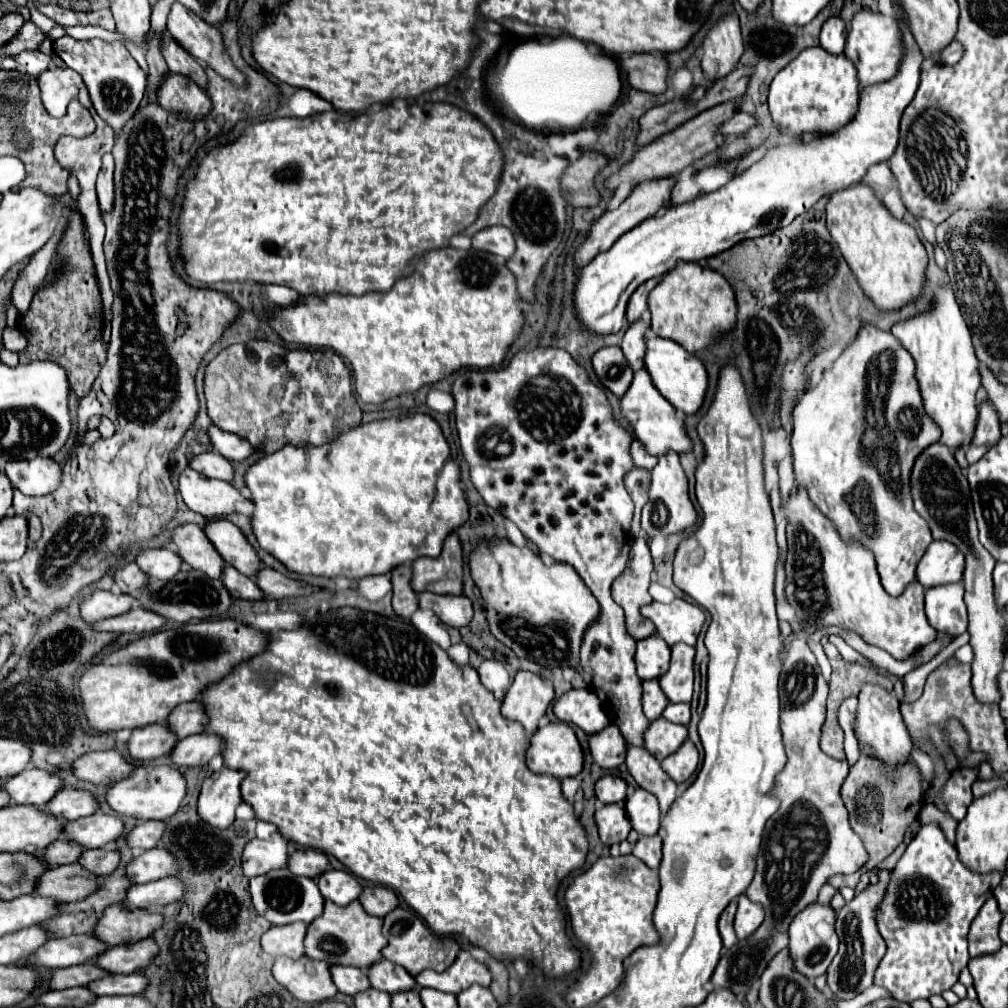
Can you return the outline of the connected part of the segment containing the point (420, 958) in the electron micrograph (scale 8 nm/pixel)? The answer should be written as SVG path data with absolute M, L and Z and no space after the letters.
M394 908L390 914L386 914L382 932L388 938L388 946L382 950L382 956L394 964L404 966L412 976L420 974L426 968L432 968L436 972L444 972L456 960L456 956L460 952L454 938L436 936L434 932L430 932L414 910Z

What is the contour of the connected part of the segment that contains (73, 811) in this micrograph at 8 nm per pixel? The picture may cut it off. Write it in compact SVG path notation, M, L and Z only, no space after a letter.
M64 788L58 792L52 802L44 806L46 812L62 818L62 820L78 820L84 816L92 816L98 810L98 800L90 790L76 790L76 788Z

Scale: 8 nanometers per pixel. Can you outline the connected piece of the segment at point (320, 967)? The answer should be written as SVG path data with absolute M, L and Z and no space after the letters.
M284 956L276 958L272 974L286 990L290 990L294 998L308 1004L330 1000L338 992L332 982L330 966L308 956L302 956L298 960Z

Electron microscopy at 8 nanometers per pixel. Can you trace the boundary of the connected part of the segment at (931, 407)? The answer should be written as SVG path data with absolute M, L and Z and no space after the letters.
M952 288L936 290L934 308L926 314L896 324L892 334L916 362L916 382L922 394L924 412L942 430L940 444L948 446L952 452L956 448L970 446L978 420L976 392L980 388L980 372L970 332L960 314Z

